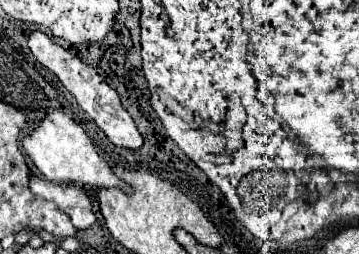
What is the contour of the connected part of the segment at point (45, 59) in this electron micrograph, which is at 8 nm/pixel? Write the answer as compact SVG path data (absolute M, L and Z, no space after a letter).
M33 31L29 35L29 49L35 55L35 59L45 67L51 69L59 81L67 87L67 91L77 99L77 103L81 105L81 109L85 113L91 115L91 119L99 125L99 129L107 135L107 139L117 145L117 147L125 147L125 149L139 149L143 145L143 137L137 131L131 115L123 109L119 95L113 87L109 87L105 83L105 79L85 61L81 61L71 49L65 49L61 45L57 45L51 37L47 37L43 31Z

